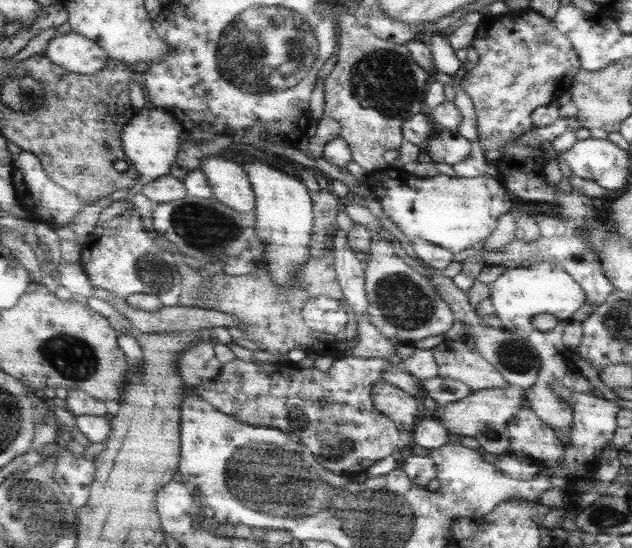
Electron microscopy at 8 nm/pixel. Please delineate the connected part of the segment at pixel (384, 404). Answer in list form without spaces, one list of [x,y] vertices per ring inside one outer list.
[[[385,380],[373,385],[373,404],[377,411],[403,430],[410,432],[417,418],[417,398],[407,395]]]

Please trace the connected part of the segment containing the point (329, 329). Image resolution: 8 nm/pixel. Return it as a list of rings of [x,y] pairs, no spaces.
[[[325,296],[312,297],[304,314],[309,328],[319,333],[338,334],[347,322],[345,306]]]

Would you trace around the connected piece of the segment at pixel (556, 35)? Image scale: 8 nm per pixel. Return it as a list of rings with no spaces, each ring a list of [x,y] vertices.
[[[527,9],[515,14],[482,15],[471,46],[478,55],[477,63],[467,67],[460,80],[460,87],[469,96],[476,114],[477,145],[481,150],[501,149],[507,141],[515,140],[519,135],[531,129],[530,114],[537,106],[545,106],[555,98],[565,99],[573,82],[575,72],[579,70],[578,57],[573,51],[569,39],[555,30],[553,21],[541,17],[539,13]]]

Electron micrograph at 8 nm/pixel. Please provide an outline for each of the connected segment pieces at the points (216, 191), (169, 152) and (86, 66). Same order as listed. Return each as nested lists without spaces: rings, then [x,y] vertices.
[[[223,157],[205,158],[201,169],[209,177],[213,198],[241,214],[255,214],[255,193],[247,170],[241,164]]]
[[[146,107],[140,109],[138,113],[128,122],[124,128],[121,140],[124,143],[125,154],[133,162],[133,166],[139,172],[139,183],[135,185],[131,192],[141,193],[143,186],[149,182],[155,182],[161,176],[167,176],[176,170],[176,160],[180,156],[181,145],[184,142],[183,124],[167,110],[161,108]]]
[[[71,30],[50,40],[44,55],[55,65],[77,74],[97,74],[110,60],[104,47]]]

